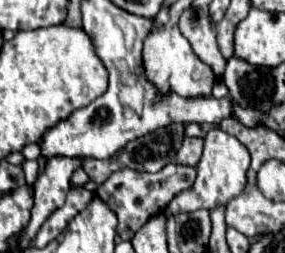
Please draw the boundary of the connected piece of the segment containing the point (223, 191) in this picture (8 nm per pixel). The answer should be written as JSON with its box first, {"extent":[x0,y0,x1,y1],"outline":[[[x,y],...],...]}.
{"extent":[166,128,250,214],"outline":[[[212,128],[204,138],[204,154],[198,162],[198,178],[192,186],[192,190],[182,192],[168,204],[166,214],[172,212],[194,212],[200,208],[212,210],[218,204],[228,204],[228,200],[236,198],[246,184],[246,170],[250,166],[250,154],[242,142],[238,142],[236,136],[230,136],[228,132],[220,128]]]}

